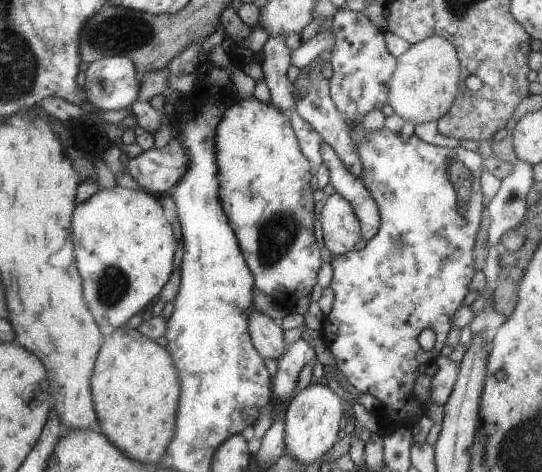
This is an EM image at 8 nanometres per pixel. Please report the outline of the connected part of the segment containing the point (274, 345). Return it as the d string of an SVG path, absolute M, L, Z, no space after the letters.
M254 307L249 318L249 334L252 344L264 360L270 358L277 361L284 356L287 346L280 323Z

